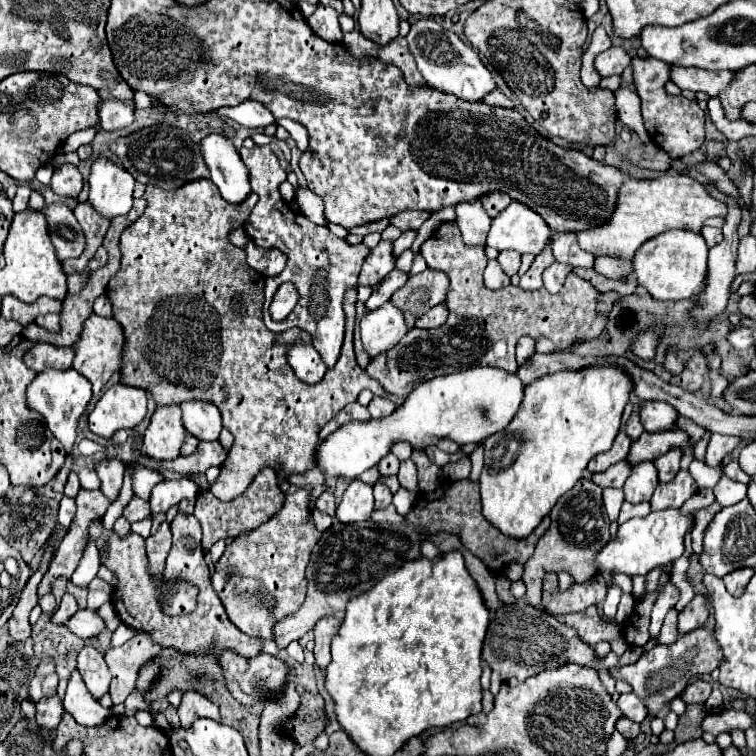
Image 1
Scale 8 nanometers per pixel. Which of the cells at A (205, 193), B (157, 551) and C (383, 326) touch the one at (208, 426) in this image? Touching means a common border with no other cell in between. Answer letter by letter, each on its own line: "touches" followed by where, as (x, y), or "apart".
A: touches (207, 400)
B: apart
C: apart

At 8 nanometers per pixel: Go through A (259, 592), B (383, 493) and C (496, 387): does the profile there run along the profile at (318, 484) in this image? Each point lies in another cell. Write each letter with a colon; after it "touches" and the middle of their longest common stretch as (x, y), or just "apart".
A: touches (309, 495)
B: apart
C: touches (321, 470)

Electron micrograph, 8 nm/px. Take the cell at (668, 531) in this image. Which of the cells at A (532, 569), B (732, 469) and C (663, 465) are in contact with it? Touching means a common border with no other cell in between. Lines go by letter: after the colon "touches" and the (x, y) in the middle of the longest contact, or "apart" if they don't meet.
A: touches (595, 557)
B: apart
C: apart

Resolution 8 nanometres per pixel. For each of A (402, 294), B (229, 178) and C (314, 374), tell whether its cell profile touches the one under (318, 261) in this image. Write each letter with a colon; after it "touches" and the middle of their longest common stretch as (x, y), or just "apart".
A: apart
B: touches (247, 171)
C: touches (319, 355)

